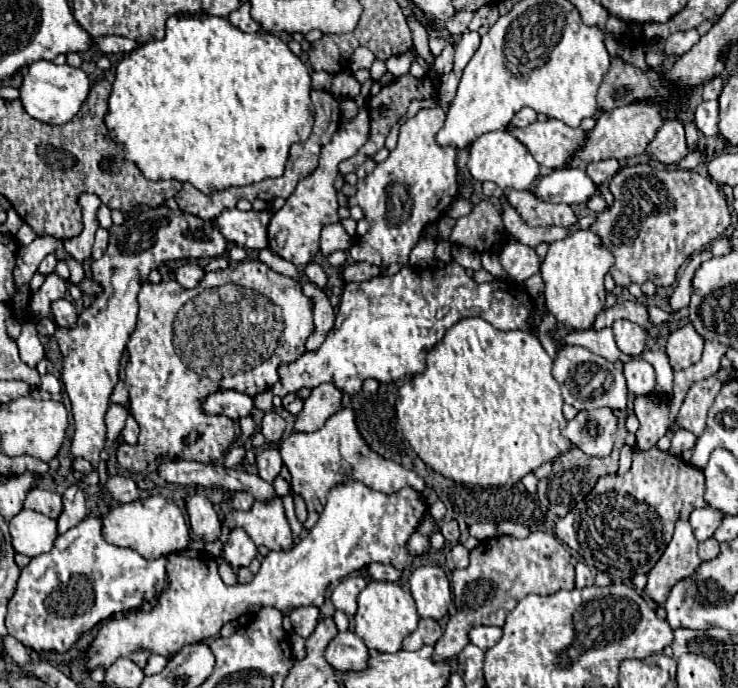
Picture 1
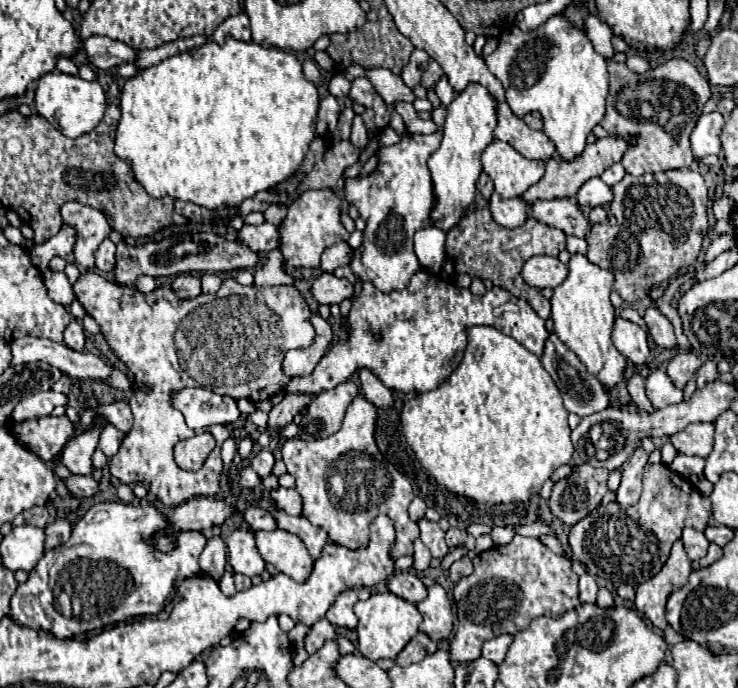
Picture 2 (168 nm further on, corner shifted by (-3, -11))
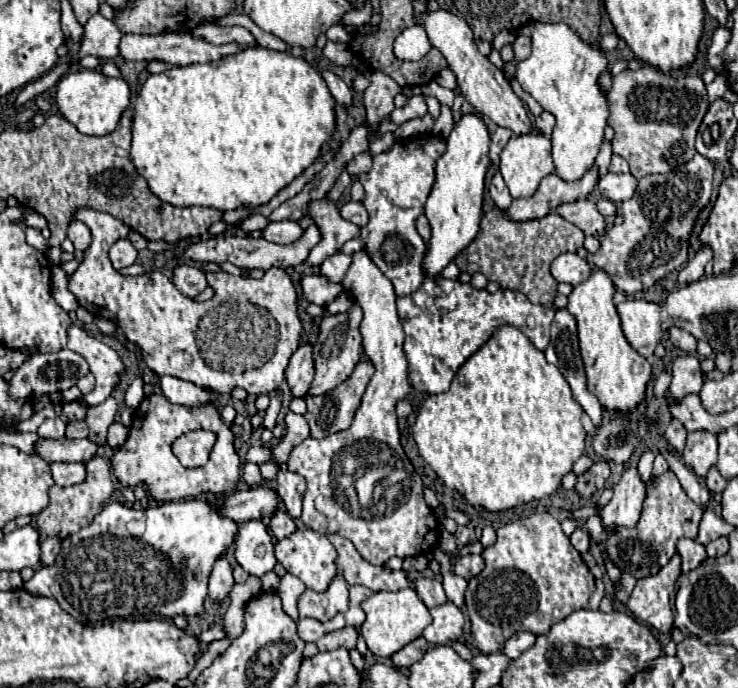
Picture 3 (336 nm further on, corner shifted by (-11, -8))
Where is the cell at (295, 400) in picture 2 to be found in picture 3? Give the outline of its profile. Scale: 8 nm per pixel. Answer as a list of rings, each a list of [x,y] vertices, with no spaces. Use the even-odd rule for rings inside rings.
[[[352,304],[348,314],[336,314],[336,316],[324,316],[320,324],[320,334],[314,344],[314,366],[316,366],[316,376],[306,392],[306,396],[318,396],[334,390],[340,382],[344,382],[354,366],[360,362],[362,356],[362,336],[358,332],[362,320],[362,308],[358,304]]]

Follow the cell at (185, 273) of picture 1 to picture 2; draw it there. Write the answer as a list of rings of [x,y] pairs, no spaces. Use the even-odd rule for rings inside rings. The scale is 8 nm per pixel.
[[[178,275],[172,281],[172,291],[180,297],[180,299],[194,299],[200,295],[200,277],[194,275]]]

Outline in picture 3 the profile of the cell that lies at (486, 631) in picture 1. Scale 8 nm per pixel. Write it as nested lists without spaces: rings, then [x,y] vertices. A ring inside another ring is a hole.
[[[516,632],[506,640],[506,644],[502,646],[502,652],[508,658],[518,658],[524,650],[528,650],[534,644],[534,640],[536,636],[532,632]]]

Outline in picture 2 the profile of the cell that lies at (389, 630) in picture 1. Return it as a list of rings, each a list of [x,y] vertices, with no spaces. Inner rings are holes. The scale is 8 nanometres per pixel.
[[[374,593],[366,601],[358,601],[354,605],[354,613],[358,617],[358,651],[368,657],[370,661],[378,661],[382,657],[396,659],[396,655],[406,647],[406,643],[418,633],[418,625],[422,623],[422,615],[416,605],[400,599],[398,595]]]

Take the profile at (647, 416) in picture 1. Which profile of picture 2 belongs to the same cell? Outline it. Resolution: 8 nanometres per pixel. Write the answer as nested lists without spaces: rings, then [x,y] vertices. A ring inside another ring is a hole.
[[[638,447],[630,457],[630,461],[622,467],[622,481],[614,499],[616,503],[620,503],[620,507],[630,507],[638,503],[642,491],[642,469],[646,461],[648,461],[648,453],[642,447]]]

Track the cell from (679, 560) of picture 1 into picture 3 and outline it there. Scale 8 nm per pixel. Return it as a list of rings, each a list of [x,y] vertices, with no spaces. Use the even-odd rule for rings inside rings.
[[[674,554],[672,560],[656,574],[636,582],[628,610],[636,614],[642,622],[654,626],[658,632],[670,632],[674,626],[674,614],[670,606],[670,594],[676,588],[676,580],[682,574],[682,558]]]

